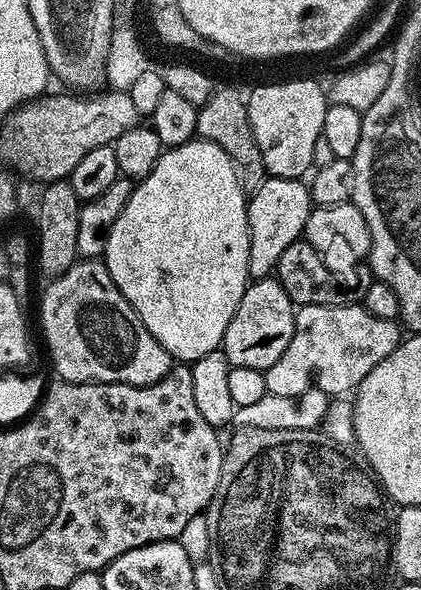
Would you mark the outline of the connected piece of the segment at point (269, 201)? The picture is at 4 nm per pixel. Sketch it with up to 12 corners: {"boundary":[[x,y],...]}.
{"boundary":[[299,178],[248,195],[250,279],[270,277],[315,209]]}

